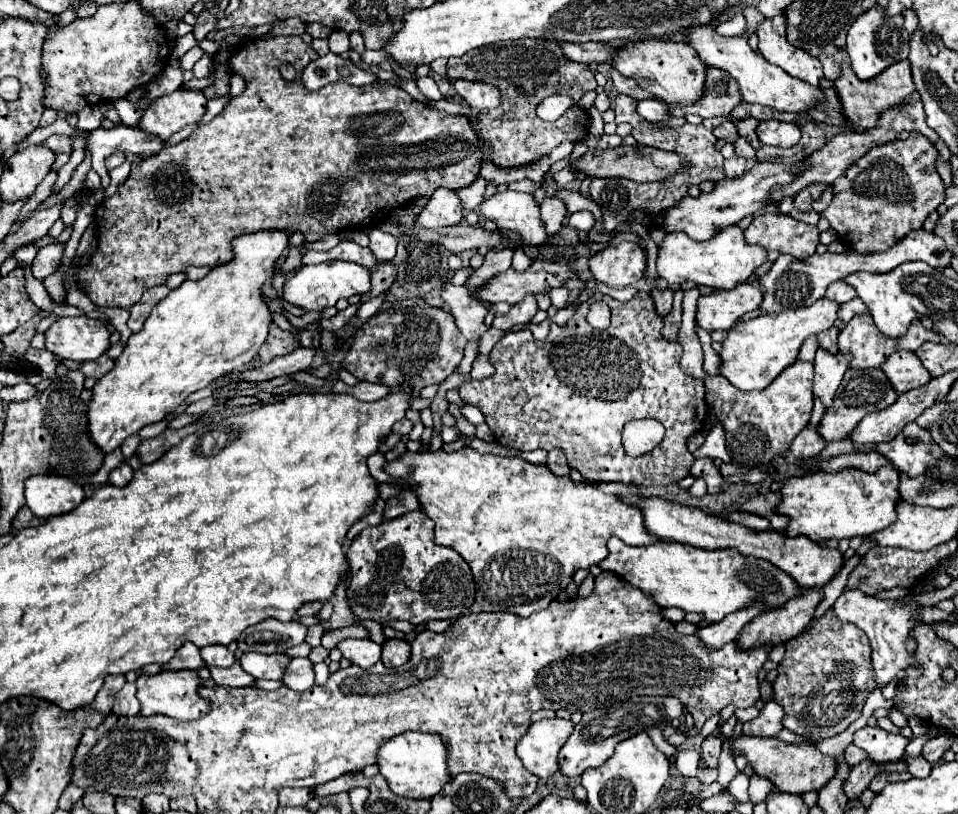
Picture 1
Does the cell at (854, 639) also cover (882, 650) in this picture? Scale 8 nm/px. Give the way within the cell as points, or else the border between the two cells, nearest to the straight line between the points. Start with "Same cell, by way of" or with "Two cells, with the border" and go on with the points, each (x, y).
Two cells, with the border (865, 702), (868, 694), (876, 689), (872, 668), (872, 647), (869, 638), (855, 624), (842, 622), (840, 619), (837, 619), (837, 616), (830, 610)

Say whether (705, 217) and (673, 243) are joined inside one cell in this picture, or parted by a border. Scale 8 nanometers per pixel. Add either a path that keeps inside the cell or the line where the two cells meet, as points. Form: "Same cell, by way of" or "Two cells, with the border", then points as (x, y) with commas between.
Two cells, with the border (670, 232), (674, 233), (682, 231), (682, 234), (687, 234), (691, 239), (693, 239), (693, 241), (706, 241), (707, 239), (710, 239)

